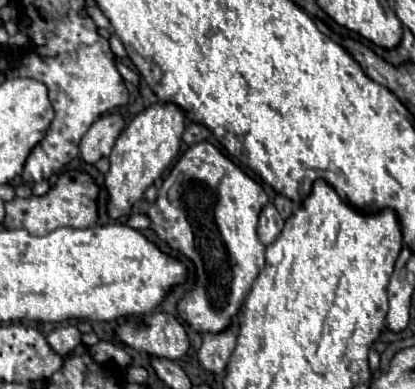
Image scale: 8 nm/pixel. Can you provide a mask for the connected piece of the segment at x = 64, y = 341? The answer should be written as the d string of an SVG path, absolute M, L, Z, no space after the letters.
M64 325L64 327L56 327L46 339L54 349L54 353L66 357L74 347L82 343L82 333L74 325Z

